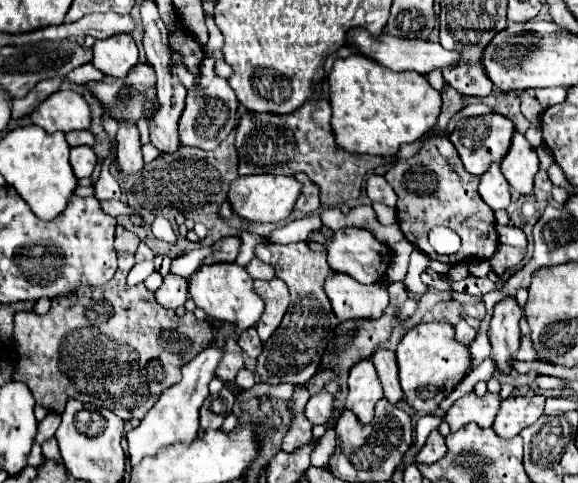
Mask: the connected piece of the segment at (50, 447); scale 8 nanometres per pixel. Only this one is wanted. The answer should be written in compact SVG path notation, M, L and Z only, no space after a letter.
M55 438L53 440L49 440L49 442L45 442L43 446L43 456L47 458L47 460L51 460L51 462L61 462L59 458L59 448L57 448L57 442L55 442Z

